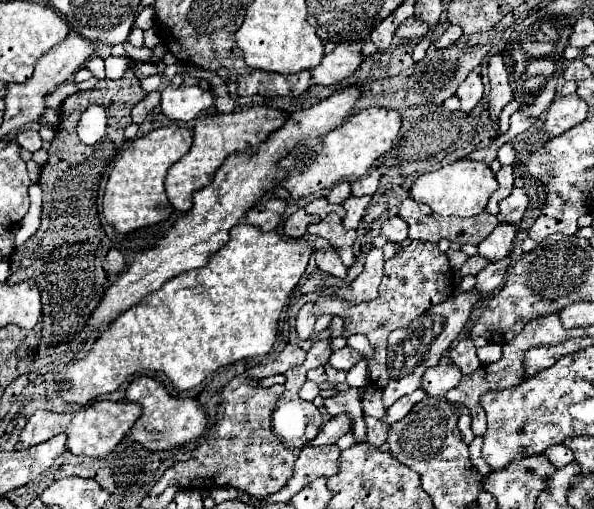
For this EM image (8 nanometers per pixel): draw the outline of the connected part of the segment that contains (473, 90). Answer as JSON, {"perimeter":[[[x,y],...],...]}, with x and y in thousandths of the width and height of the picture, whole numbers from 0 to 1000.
{"perimeter":[[[800,139],[793,147],[786,147],[786,155],[769,175],[769,191],[776,198],[776,218],[793,218],[813,191],[810,147]]]}

